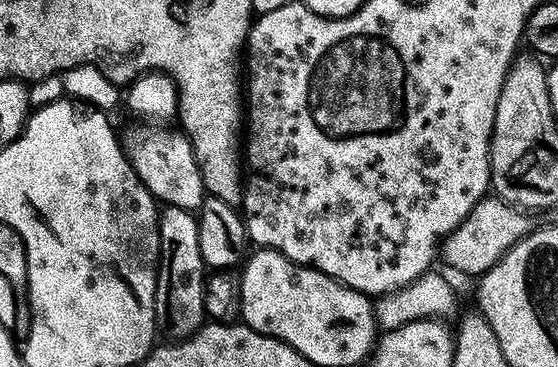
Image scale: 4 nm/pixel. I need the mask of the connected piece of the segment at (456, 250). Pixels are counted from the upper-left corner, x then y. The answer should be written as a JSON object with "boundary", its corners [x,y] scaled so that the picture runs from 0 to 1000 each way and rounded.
{"boundary":[[[876,529],[842,572],[832,605],[790,659],[790,700],[801,722],[833,747],[867,749],[876,730],[905,695],[935,646],[953,629],[946,589],[925,559],[916,559],[896,537]]]}

